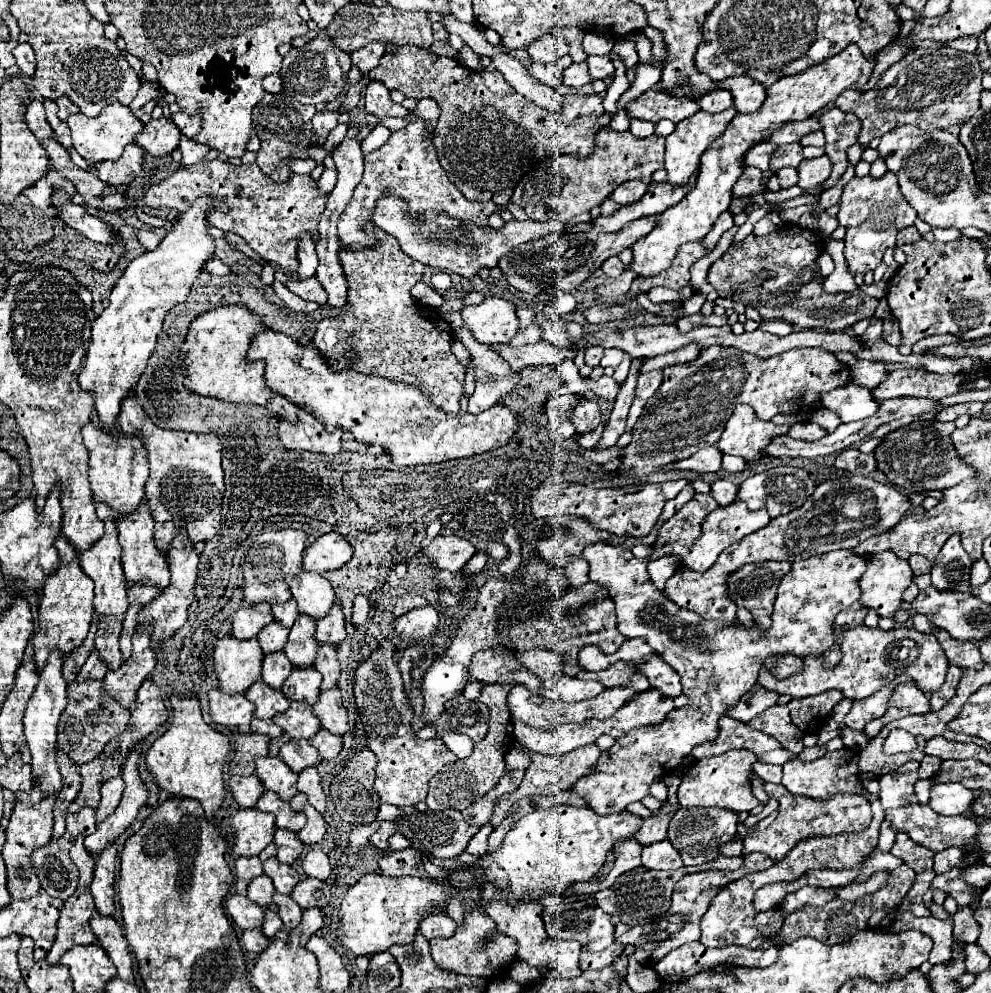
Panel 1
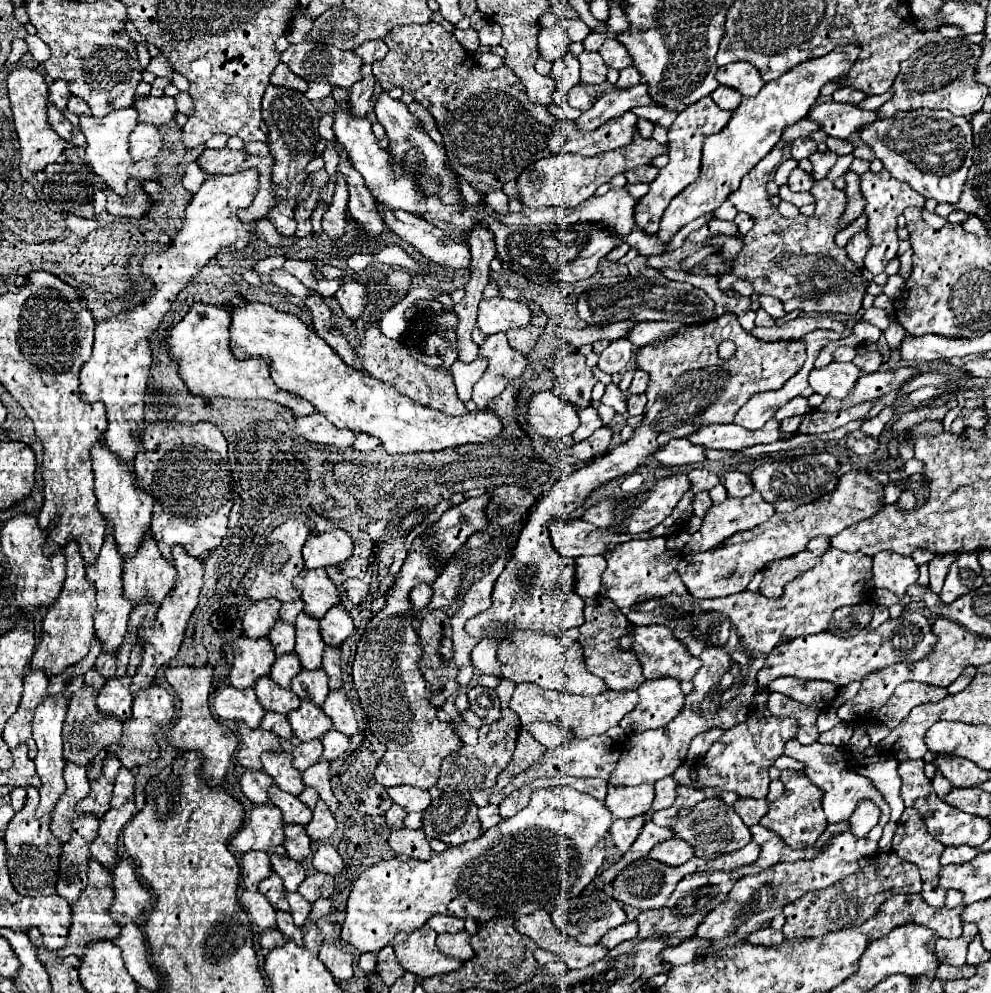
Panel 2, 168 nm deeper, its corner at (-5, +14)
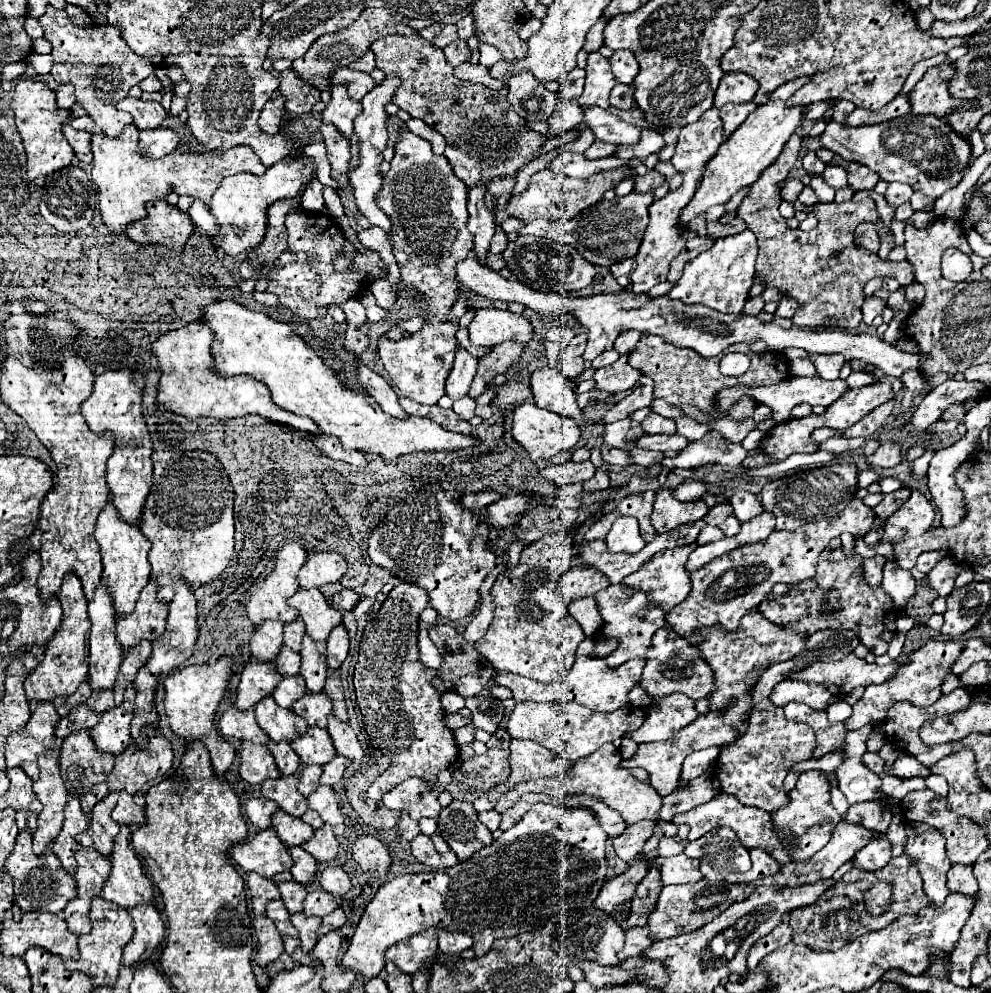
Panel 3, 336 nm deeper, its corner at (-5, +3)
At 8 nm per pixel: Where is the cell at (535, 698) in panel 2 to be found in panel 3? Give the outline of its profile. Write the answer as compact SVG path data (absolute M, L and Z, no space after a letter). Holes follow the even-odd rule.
M522 701L516 703L514 711L510 713L508 731L514 739L530 739L546 749L550 749L554 755L576 761L582 757L588 757L604 743L612 743L614 739L620 739L626 731L634 731L642 725L644 711L640 707L628 705L624 709L612 711L612 713L590 713L590 709L578 705L578 703L534 703L534 701Z

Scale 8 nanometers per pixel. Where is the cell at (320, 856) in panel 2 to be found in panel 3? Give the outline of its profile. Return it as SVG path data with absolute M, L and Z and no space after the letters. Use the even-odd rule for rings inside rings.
M328 865L320 873L320 887L332 895L344 895L350 891L350 877L342 867Z

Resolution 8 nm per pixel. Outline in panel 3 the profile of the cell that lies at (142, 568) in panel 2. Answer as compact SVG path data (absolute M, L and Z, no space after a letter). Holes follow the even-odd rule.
M150 577L148 585L142 589L136 601L134 611L128 617L120 617L116 621L116 635L124 647L124 653L128 647L136 645L136 641L140 639L154 641L164 631L168 617L168 603L158 601L156 593L158 593L158 581L156 577Z

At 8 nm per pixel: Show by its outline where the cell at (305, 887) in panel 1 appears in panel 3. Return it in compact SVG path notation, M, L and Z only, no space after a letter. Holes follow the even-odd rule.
M316 889L316 891L308 893L306 899L304 899L304 913L314 915L314 917L324 917L324 915L332 913L336 907L338 907L336 897L322 891L322 889Z

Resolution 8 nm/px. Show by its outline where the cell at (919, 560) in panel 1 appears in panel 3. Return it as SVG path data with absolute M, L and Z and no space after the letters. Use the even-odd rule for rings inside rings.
M926 551L918 557L918 563L916 563L916 569L922 571L922 573L928 573L940 559L944 559L946 553L944 551L938 551L938 553L932 553L932 551Z

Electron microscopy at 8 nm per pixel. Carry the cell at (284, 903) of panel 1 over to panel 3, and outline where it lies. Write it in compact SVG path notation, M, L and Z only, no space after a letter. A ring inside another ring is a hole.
M292 913L290 915L292 925L298 929L298 937L300 937L300 947L302 951L310 951L316 945L316 931L320 927L320 919L318 917L308 917L304 913Z

